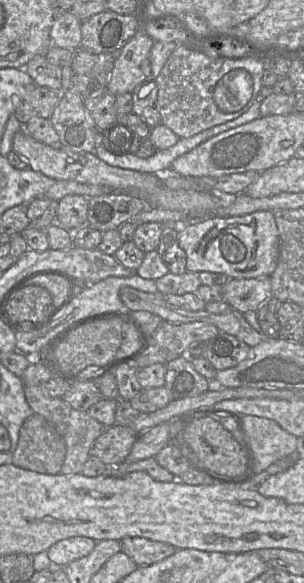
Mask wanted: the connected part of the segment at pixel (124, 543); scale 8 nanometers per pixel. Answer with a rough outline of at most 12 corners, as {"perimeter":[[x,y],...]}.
{"perimeter":[[142,537],[119,541],[121,552],[137,566],[160,562],[173,545]]}

